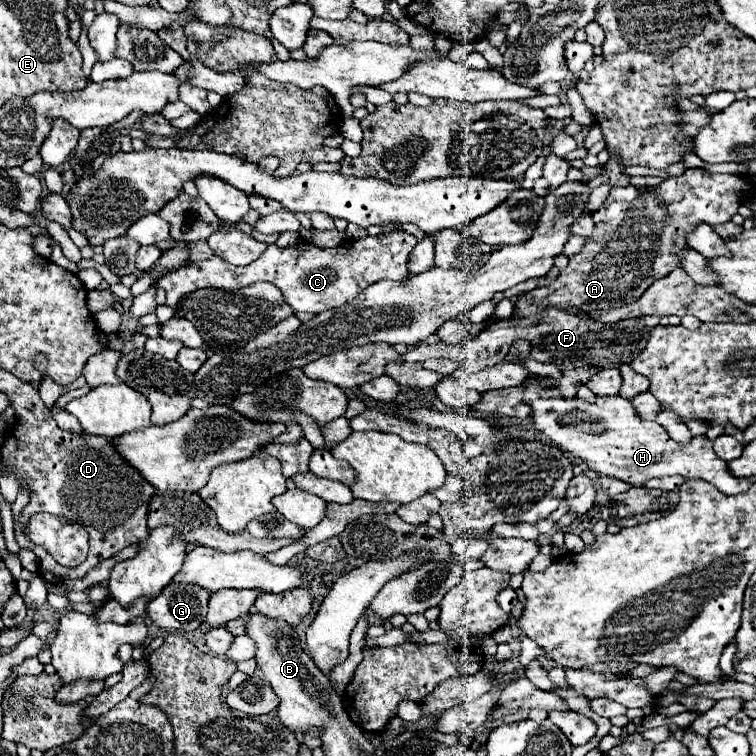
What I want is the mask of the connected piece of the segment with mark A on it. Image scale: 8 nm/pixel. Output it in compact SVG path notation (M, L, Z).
M689 168L659 186L635 188L629 184L611 188L603 206L591 214L595 230L585 238L581 252L569 258L569 264L551 284L521 294L515 302L515 316L527 316L529 324L537 324L537 310L547 306L559 310L575 306L599 314L637 300L657 278L681 266L681 252L689 250L687 234L697 224L717 226L729 222L743 204L743 196L753 194L753 190L743 176L709 174L703 168Z

